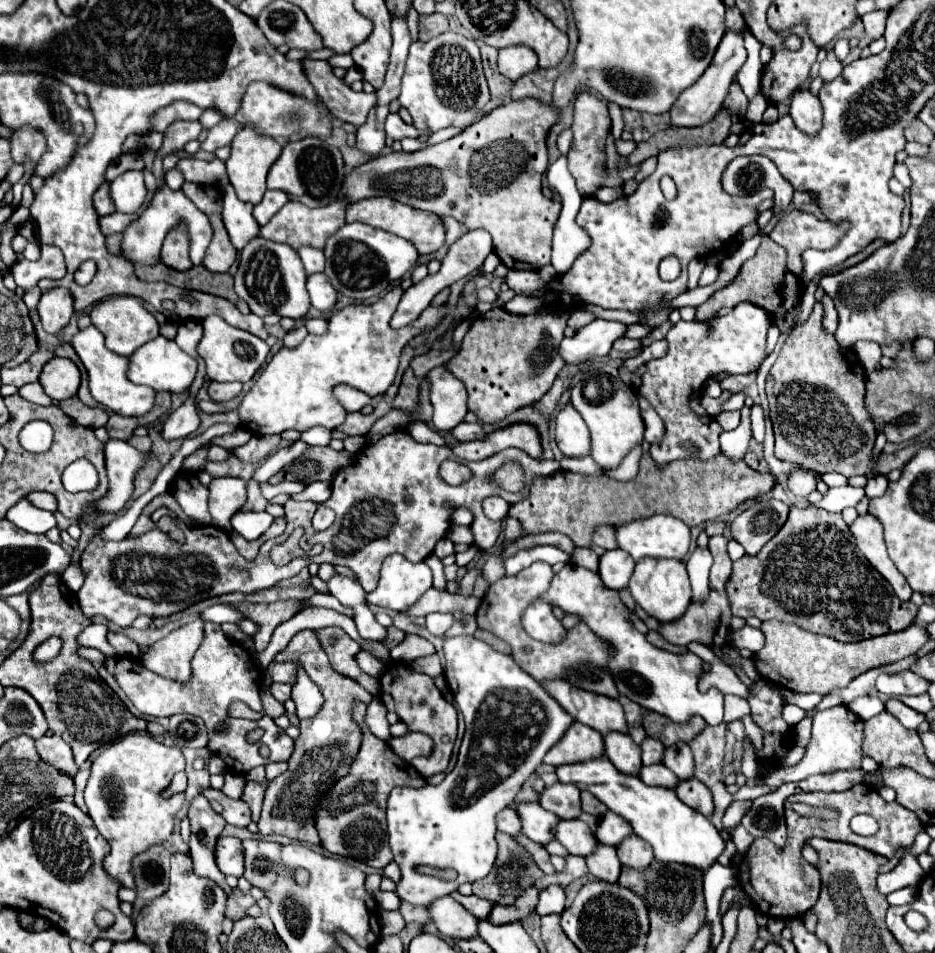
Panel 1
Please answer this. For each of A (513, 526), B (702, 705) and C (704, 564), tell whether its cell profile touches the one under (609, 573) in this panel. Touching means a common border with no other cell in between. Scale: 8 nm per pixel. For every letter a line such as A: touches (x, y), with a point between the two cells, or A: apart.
A: apart
B: touches (604, 584)
C: apart

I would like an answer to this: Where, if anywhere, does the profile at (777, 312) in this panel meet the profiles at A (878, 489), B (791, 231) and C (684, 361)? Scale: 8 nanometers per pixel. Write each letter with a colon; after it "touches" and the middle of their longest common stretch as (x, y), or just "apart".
A: apart
B: touches (785, 255)
C: touches (756, 305)

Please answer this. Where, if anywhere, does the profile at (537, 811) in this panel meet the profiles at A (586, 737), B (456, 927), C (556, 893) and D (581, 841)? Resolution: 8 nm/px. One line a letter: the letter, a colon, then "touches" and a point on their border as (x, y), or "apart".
A: apart
B: apart
C: apart
D: touches (555, 828)

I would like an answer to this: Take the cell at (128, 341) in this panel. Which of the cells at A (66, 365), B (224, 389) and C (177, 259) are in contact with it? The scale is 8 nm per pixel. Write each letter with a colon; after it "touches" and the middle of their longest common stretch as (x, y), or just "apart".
A: apart
B: apart
C: apart

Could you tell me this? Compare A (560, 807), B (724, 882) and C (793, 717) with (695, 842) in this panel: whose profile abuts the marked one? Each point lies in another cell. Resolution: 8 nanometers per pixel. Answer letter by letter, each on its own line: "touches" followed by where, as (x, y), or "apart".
A: touches (569, 783)
B: touches (710, 867)
C: apart

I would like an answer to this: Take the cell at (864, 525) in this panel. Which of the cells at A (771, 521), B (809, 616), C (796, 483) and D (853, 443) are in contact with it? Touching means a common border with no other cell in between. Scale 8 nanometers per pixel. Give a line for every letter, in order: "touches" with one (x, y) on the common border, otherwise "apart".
A: apart
B: touches (874, 567)
C: apart
D: apart

